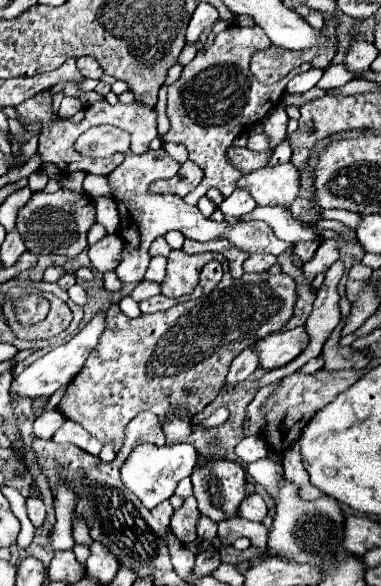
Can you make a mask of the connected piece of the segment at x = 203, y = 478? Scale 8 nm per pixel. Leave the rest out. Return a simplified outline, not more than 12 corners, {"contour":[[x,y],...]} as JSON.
{"contour":[[213,460],[191,474],[199,512],[215,522],[239,516],[245,472]]}

